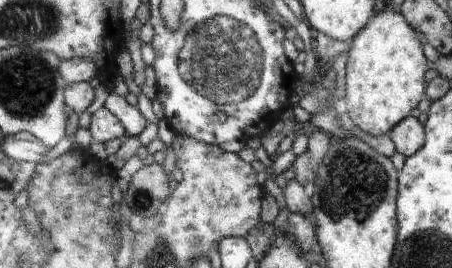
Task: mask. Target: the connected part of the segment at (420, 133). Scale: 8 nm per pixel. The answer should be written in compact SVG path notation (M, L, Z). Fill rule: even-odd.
M414 116L402 119L388 132L388 135L394 142L396 150L405 158L420 151L425 144L425 128Z

